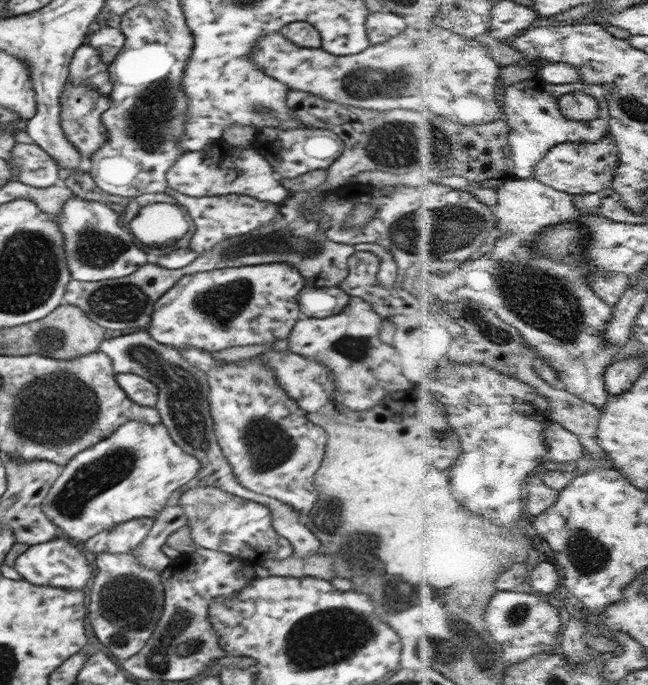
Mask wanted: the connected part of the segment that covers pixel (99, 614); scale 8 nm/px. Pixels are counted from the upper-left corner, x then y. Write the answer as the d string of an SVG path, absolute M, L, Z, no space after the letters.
M101 552L92 560L98 570L92 580L87 618L96 638L110 654L116 654L116 658L130 658L142 650L162 616L162 570L148 570L131 552Z

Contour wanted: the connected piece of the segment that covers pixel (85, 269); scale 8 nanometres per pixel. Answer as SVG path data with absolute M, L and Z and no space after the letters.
M72 195L64 201L59 215L52 215L64 237L66 264L71 278L82 282L98 282L122 278L135 273L148 260L138 248L135 236L118 224L118 214L100 201Z

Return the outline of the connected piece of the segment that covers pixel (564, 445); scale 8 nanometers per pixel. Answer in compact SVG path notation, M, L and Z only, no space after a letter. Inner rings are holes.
M554 421L547 430L550 449L549 459L555 462L578 462L585 453L585 446L577 434Z

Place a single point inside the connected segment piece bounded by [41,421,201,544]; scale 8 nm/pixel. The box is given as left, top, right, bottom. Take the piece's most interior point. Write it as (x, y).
(130, 474)

